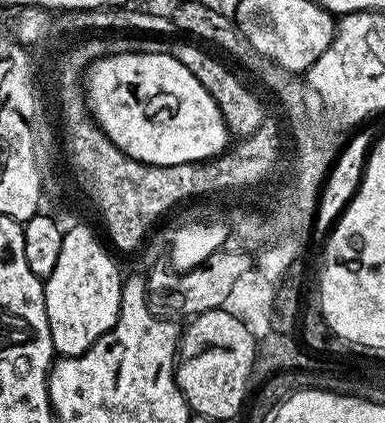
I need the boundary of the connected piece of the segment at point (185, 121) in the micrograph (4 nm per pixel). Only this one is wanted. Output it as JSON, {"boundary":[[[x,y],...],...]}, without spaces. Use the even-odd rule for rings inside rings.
{"boundary":[[[117,53],[100,57],[86,69],[85,95],[87,110],[99,129],[129,158],[143,164],[165,168],[214,161],[228,147],[229,124],[217,102],[213,102],[209,90],[193,78],[190,70],[169,53]]]}

